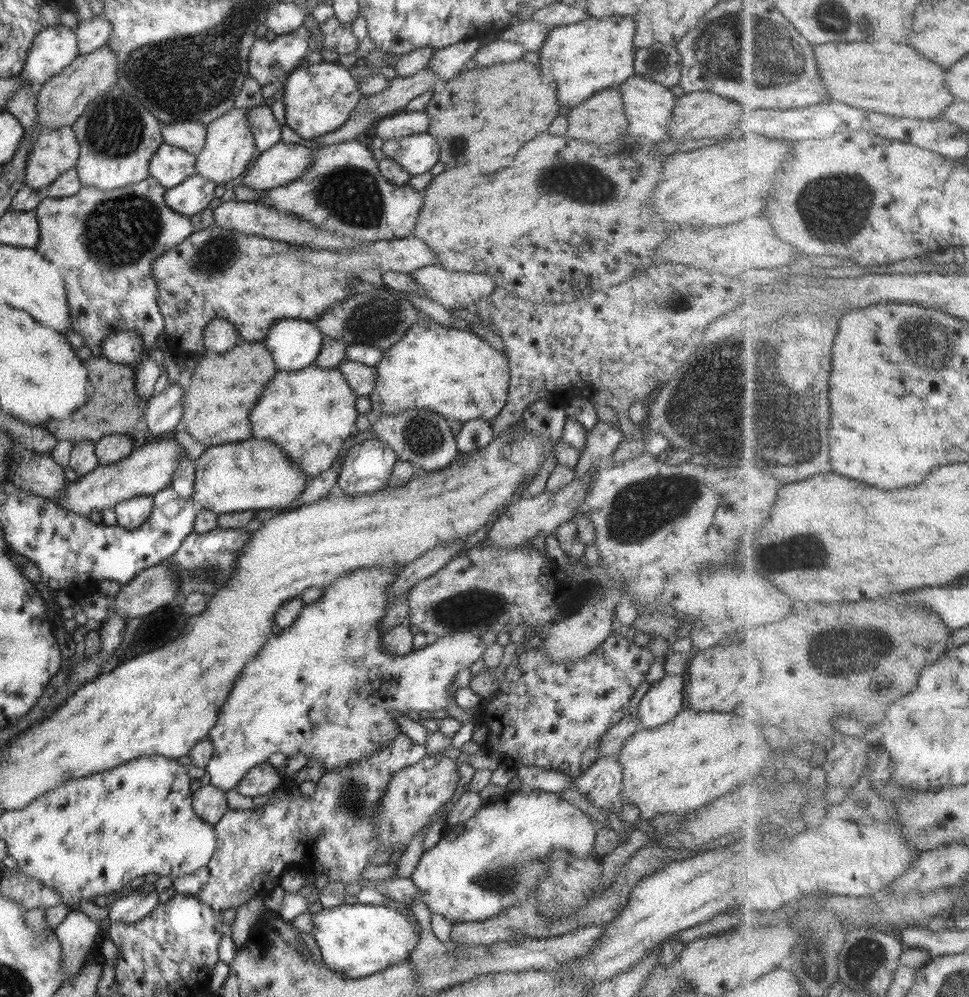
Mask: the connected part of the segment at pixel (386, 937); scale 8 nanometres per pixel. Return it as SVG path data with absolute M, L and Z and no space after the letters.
M344 902L311 915L313 926L308 937L316 940L326 968L348 979L368 977L408 960L420 939L419 923L408 905L392 908Z

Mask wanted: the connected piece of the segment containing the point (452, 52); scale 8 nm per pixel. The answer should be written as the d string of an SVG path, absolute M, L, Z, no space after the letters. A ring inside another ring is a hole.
M474 40L463 41L444 49L436 49L432 52L432 57L426 67L435 72L439 80L445 82L458 76L464 64L474 57L476 50L480 48L482 48L480 40Z

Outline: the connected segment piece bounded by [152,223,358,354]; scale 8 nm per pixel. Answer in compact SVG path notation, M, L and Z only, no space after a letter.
M216 223L194 231L152 263L153 279L159 290L157 303L164 317L163 332L168 332L167 344L184 353L202 354L202 332L214 318L231 322L246 342L262 342L269 326L282 319L314 322L333 304L352 295L352 280L358 276L309 266L299 258L310 249L310 245L238 234Z

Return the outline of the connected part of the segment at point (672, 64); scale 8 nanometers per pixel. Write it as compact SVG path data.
M655 43L648 48L635 50L633 67L636 75L671 89L679 84L680 59L680 53L675 47Z

